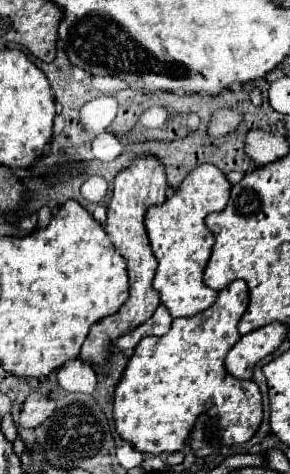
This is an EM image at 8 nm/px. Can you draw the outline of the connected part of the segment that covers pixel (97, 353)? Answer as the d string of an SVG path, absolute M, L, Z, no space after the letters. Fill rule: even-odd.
M152 156L138 158L130 168L120 172L114 180L114 194L112 194L112 200L108 206L106 234L110 236L114 248L126 260L126 268L128 268L128 276L130 276L130 298L114 316L108 316L108 318L96 322L96 326L92 326L88 338L82 344L82 352L80 352L80 358L84 362L88 362L90 366L104 366L108 362L108 354L114 348L112 346L114 340L128 334L128 330L138 328L148 318L152 318L154 310L160 304L160 294L152 288L152 280L154 280L158 262L156 262L150 242L148 242L148 234L144 228L144 214L150 206L158 206L166 200L166 190L168 190L168 184L166 184L164 166L162 166L162 162L158 162L158 158L152 158Z

